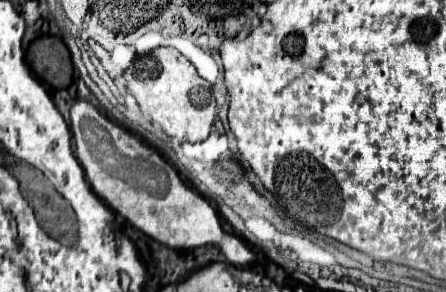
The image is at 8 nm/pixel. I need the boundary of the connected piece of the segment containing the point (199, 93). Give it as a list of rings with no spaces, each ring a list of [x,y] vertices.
[[[157,48],[137,58],[133,68],[125,70],[127,90],[135,96],[143,116],[159,124],[169,138],[183,142],[201,142],[209,136],[217,108],[207,82],[197,74],[195,66],[175,48]]]

